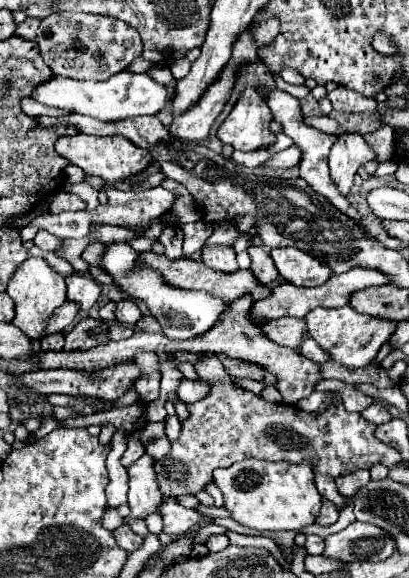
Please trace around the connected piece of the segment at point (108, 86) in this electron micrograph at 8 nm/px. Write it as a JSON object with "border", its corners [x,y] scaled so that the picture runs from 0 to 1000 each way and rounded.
{"border":[[[293,125],[269,131],[264,138],[181,138],[156,131],[132,131],[93,149],[83,149],[78,170],[108,183],[156,187],[171,194],[191,194],[249,211],[293,211],[323,201],[381,197],[416,170],[406,152],[377,142],[362,128],[318,128]]]}

